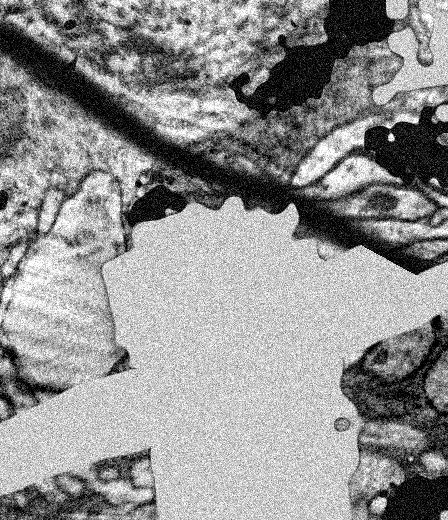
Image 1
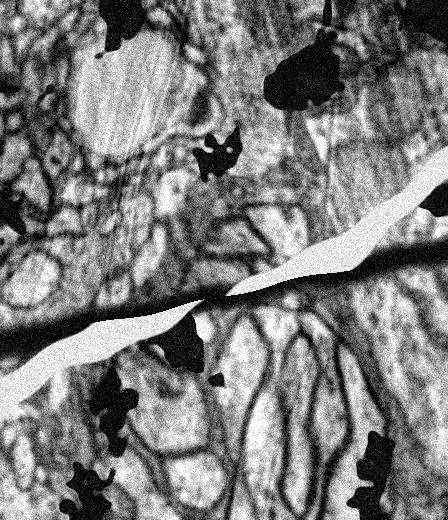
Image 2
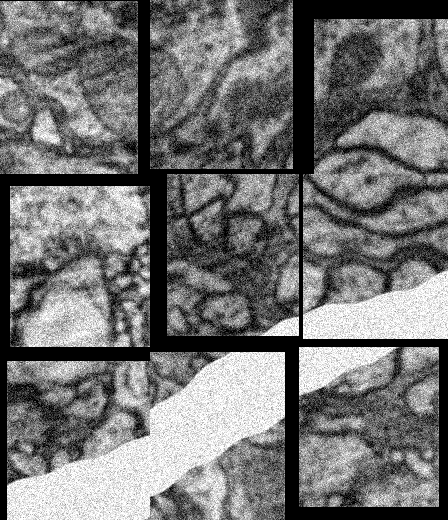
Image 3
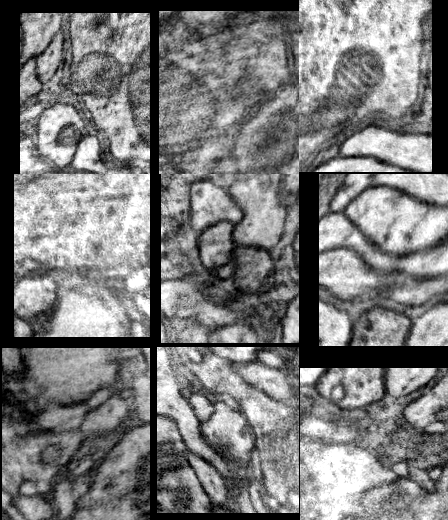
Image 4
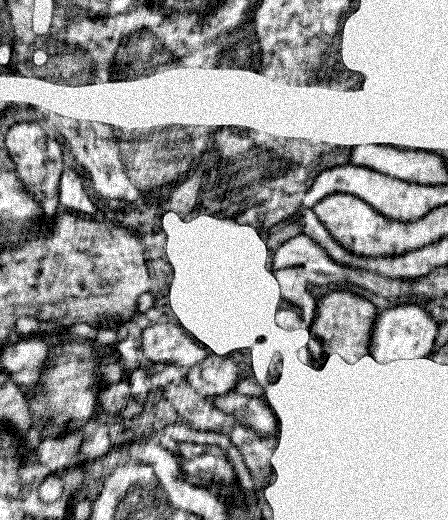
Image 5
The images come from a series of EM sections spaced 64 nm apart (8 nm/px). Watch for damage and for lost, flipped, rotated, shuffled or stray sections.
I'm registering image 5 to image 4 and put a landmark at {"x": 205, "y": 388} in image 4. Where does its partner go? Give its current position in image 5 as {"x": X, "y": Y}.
{"x": 188, "y": 430}

